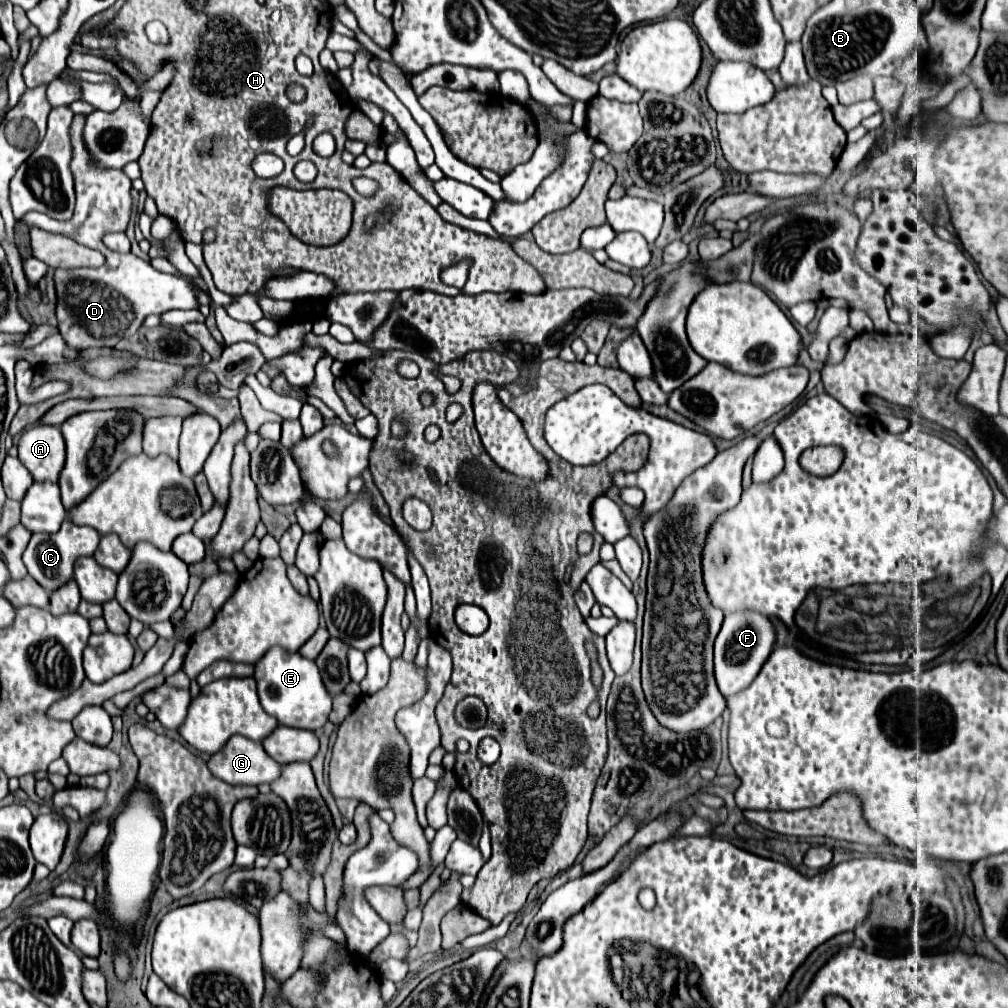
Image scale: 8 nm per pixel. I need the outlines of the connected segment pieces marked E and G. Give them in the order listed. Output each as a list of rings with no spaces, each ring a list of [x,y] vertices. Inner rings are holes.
[[[272,646],[272,650],[268,650],[260,662],[256,662],[254,680],[258,684],[258,698],[262,708],[280,724],[318,730],[328,722],[328,716],[332,712],[332,696],[324,688],[314,660],[308,660],[298,652],[288,652],[280,646]]]
[[[232,736],[224,750],[218,750],[208,760],[210,772],[228,782],[240,786],[258,786],[262,782],[272,782],[280,776],[280,764],[272,760],[260,742],[252,742],[244,736]]]

